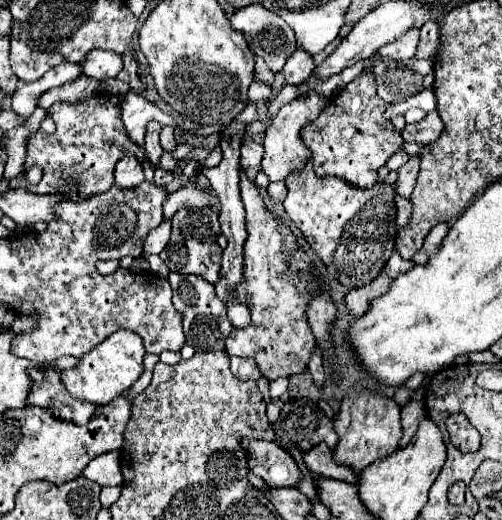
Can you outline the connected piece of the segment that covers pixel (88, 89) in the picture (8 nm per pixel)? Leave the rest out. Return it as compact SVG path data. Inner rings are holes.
M80 77L80 81L74 81L72 85L64 85L60 89L52 89L48 95L40 97L38 105L48 109L56 101L84 101L86 97L92 97L100 91L100 83L90 77Z

